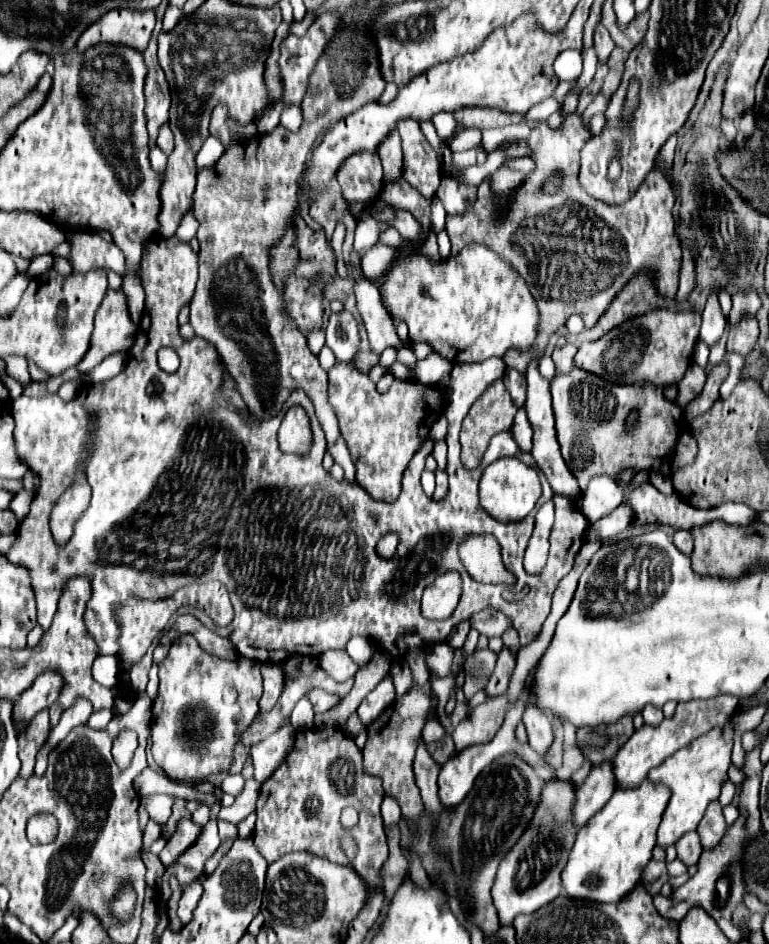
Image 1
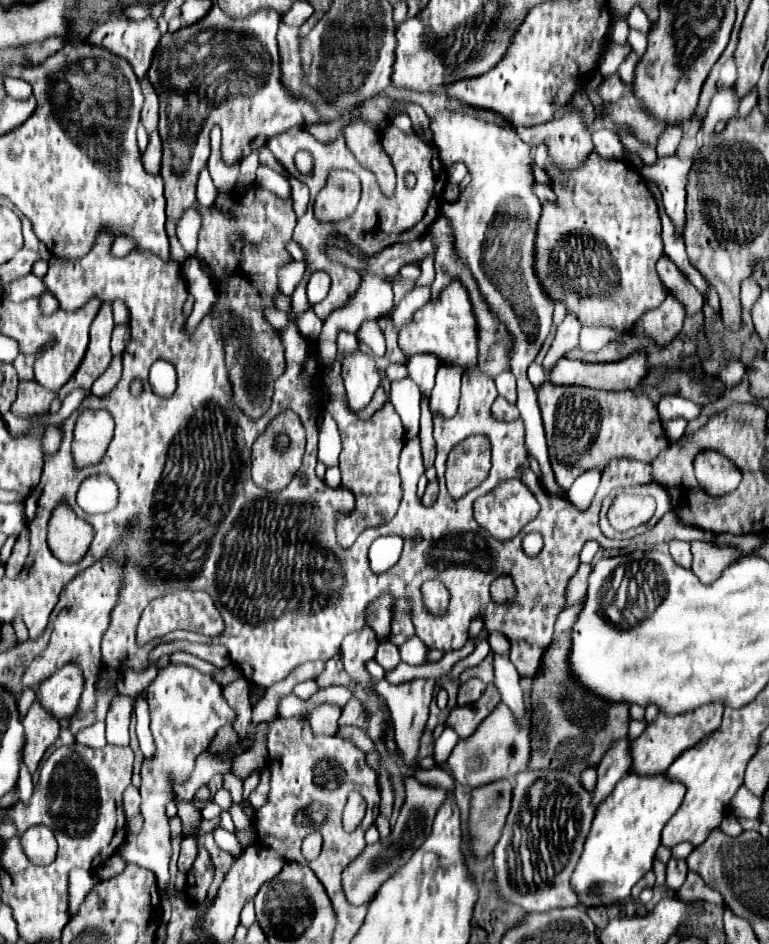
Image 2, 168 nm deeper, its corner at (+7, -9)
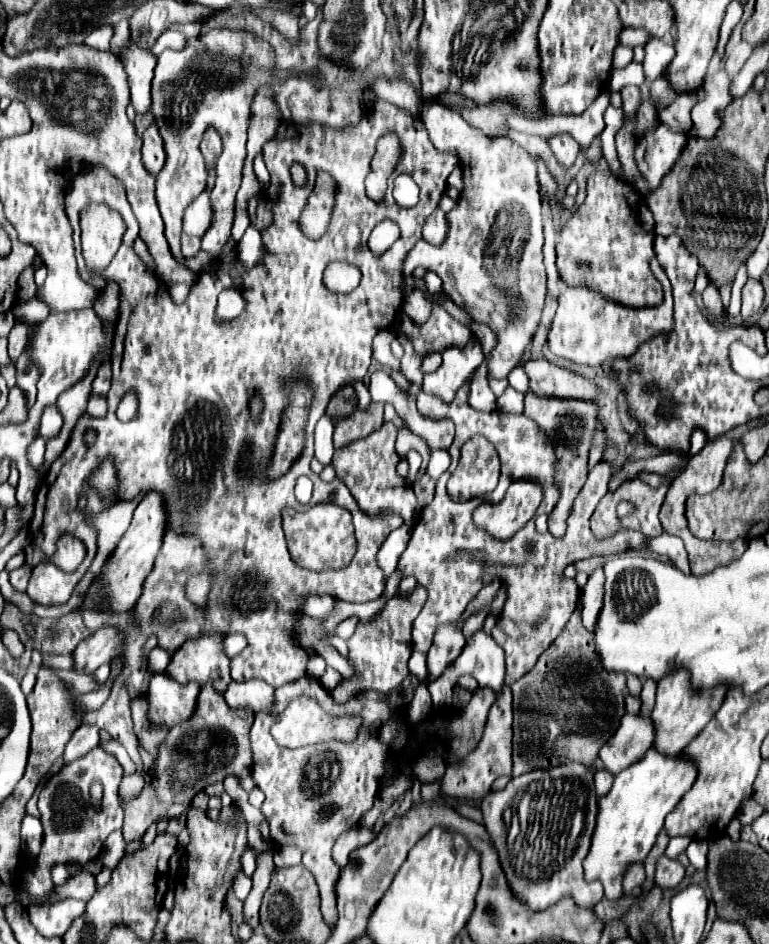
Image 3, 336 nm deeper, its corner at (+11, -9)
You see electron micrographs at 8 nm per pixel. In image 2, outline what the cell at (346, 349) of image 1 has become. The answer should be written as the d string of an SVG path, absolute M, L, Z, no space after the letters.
M356 352L342 358L342 378L346 386L348 406L352 410L366 408L380 386L380 372L368 354Z

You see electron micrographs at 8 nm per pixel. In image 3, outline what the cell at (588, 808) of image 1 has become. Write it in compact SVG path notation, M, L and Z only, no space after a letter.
M626 714L614 736L600 748L598 756L602 760L602 766L612 774L620 774L626 770L626 766L638 762L646 750L652 748L652 740L652 720L642 718L640 714Z

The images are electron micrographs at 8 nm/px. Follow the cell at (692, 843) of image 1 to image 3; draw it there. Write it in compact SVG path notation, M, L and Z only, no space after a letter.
M662 856L656 864L656 884L660 888L678 888L684 878L684 866L678 860Z

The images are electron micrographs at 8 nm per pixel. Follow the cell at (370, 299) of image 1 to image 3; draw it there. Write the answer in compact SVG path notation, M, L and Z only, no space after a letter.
M428 352L424 358L422 358L422 366L420 370L426 374L426 372L434 372L436 366L440 366L442 358L440 358L440 352Z

